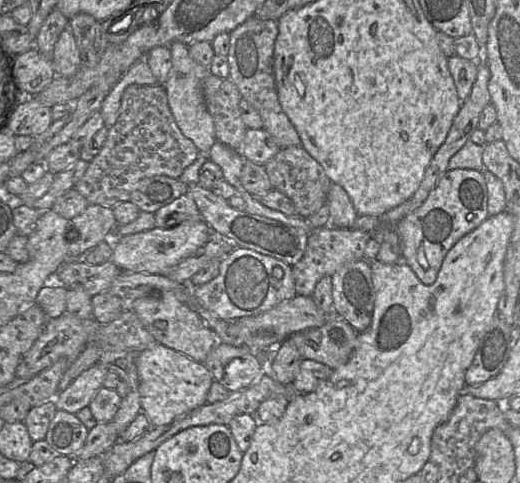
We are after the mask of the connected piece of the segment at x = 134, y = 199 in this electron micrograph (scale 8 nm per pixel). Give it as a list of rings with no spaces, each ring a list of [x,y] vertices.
[[[165,175],[144,178],[136,184],[130,200],[140,211],[154,213],[181,195],[187,193],[187,186],[179,179]]]

